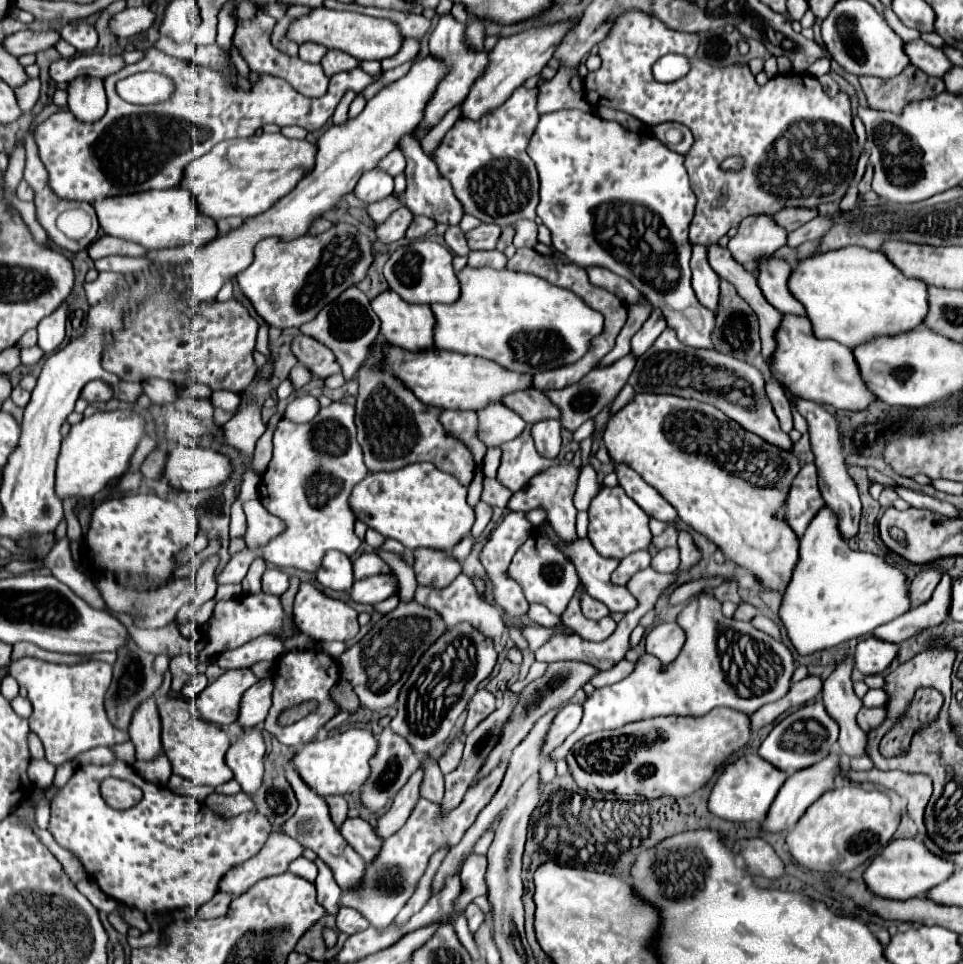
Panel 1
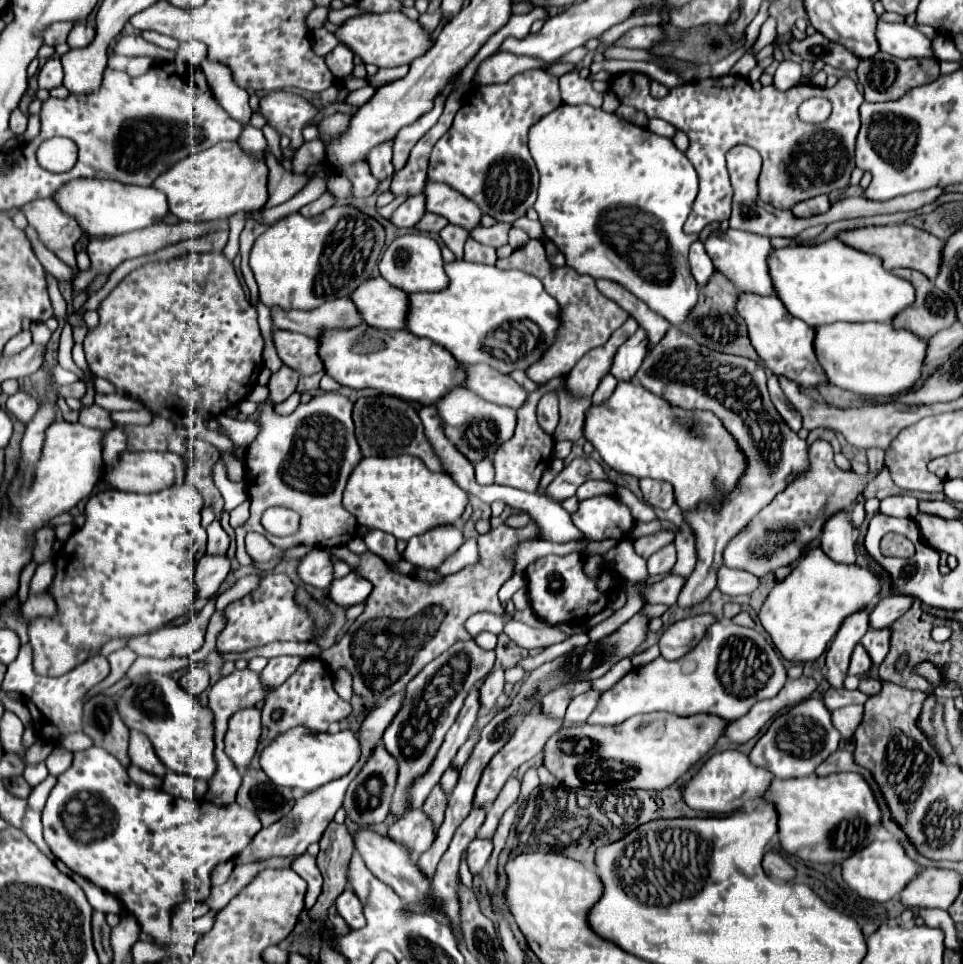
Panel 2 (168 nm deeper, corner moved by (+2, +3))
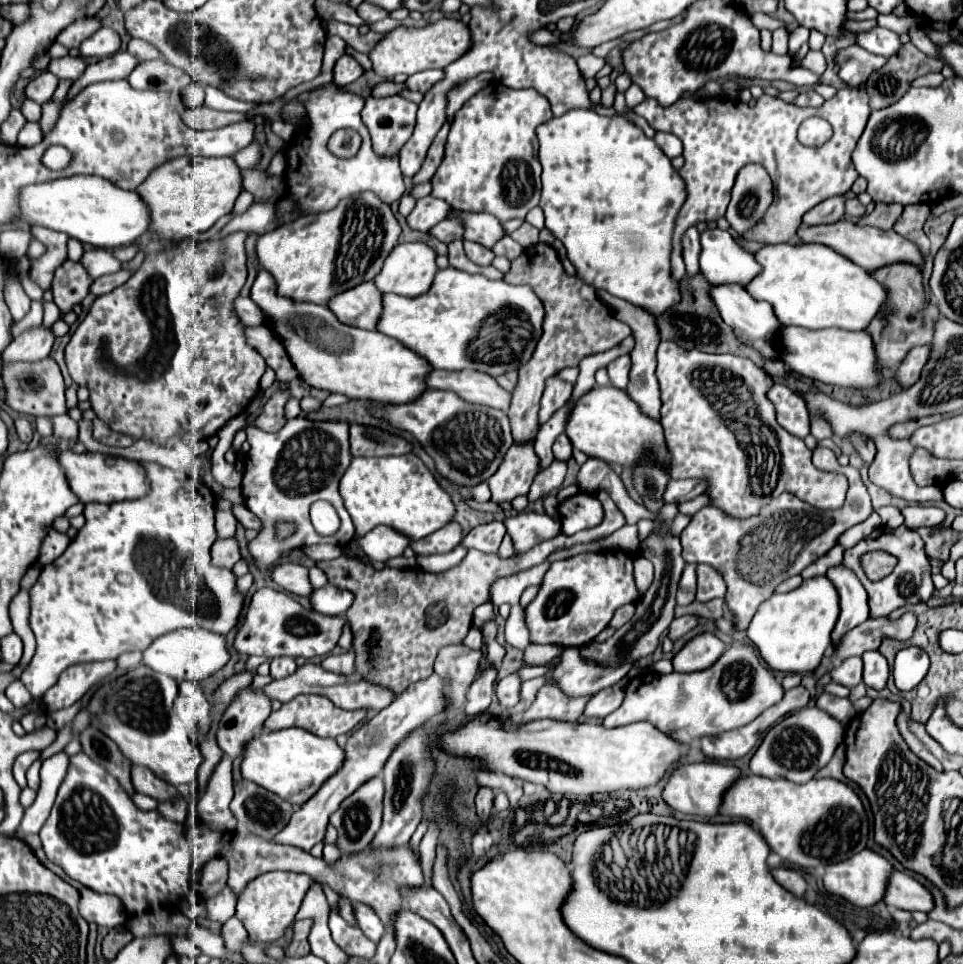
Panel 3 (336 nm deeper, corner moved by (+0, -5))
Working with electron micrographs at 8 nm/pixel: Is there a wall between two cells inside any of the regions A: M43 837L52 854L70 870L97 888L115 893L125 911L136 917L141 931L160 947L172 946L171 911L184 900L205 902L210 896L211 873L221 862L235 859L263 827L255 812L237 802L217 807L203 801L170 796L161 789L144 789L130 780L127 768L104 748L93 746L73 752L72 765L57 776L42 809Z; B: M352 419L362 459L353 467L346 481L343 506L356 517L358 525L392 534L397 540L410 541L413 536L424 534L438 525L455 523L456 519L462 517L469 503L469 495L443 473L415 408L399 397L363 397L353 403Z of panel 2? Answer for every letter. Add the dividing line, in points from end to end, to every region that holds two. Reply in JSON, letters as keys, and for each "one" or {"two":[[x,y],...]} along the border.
{"A":"one","B":{"two":[[362,457],[391,456],[406,453],[415,455],[430,469],[442,472]]}}

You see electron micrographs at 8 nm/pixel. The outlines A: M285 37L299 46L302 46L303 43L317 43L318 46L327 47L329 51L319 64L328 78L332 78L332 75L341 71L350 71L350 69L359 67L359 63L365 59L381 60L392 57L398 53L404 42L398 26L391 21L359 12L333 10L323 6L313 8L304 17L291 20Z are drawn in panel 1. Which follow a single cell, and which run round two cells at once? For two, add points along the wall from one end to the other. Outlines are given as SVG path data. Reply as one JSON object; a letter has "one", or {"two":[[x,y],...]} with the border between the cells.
{"A":{"two":[[329,50],[341,50],[351,54],[360,61]]}}

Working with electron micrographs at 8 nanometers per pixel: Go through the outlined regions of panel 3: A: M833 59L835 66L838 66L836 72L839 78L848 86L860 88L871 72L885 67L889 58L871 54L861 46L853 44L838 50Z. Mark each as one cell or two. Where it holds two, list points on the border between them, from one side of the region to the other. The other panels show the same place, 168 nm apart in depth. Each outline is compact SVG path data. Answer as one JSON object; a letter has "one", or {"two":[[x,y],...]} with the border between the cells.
{"A":"one"}

